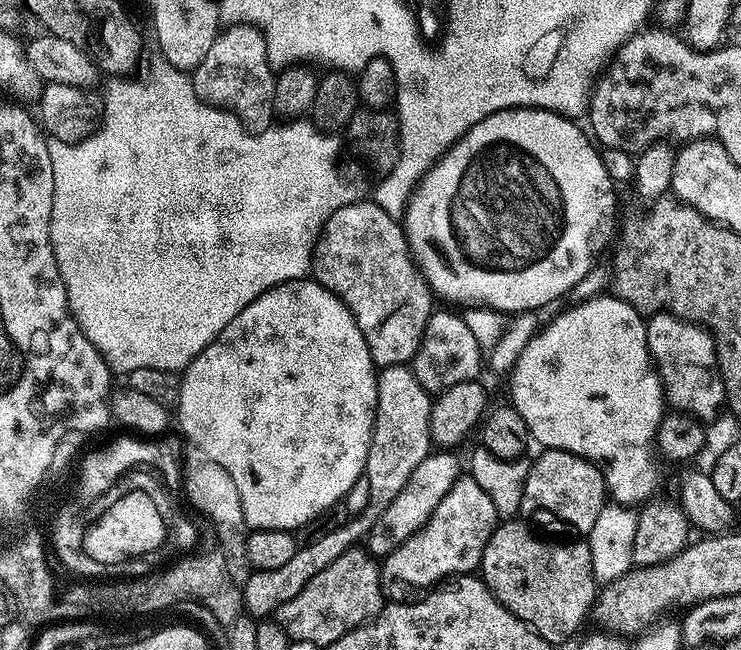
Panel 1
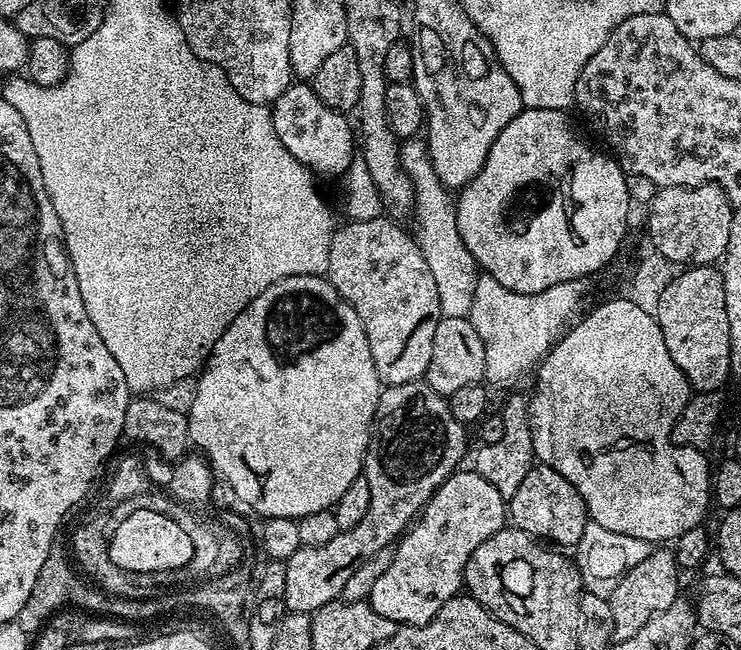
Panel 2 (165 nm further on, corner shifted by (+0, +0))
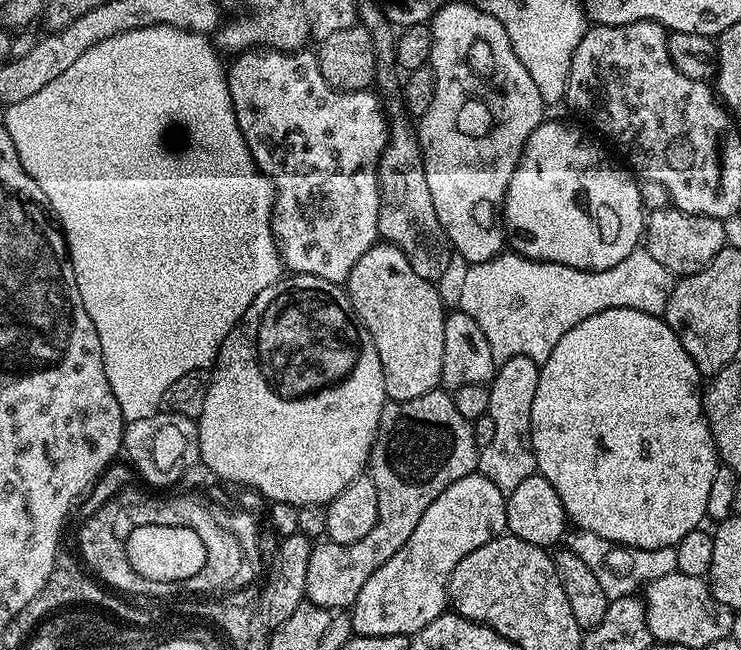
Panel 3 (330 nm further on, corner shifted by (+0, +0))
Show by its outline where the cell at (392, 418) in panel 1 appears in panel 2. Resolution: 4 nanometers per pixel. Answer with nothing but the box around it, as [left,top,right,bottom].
[284,379,468,612]

